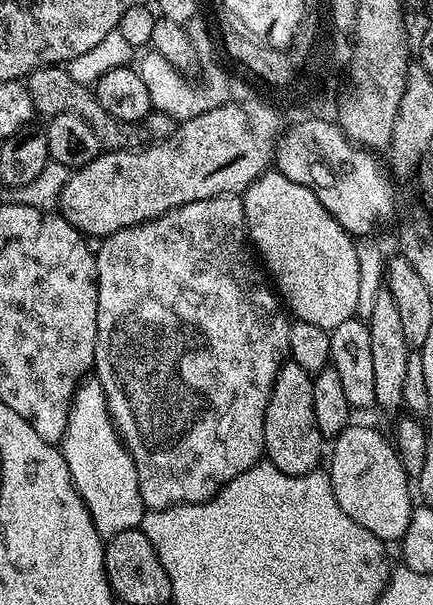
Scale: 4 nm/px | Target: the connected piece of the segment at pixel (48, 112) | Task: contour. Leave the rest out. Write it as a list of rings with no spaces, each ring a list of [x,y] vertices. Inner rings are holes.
[[[48,66],[33,70],[26,76],[25,83],[29,98],[33,98],[33,106],[40,117],[50,118],[57,114],[72,112],[77,114],[77,118],[85,118],[85,122],[89,122],[93,134],[97,134],[97,142],[100,149],[103,150],[136,152],[138,148],[148,148],[154,144],[165,142],[177,127],[176,120],[169,118],[169,114],[154,110],[137,122],[121,122],[121,118],[113,118],[113,114],[109,114],[109,110],[105,110],[105,106],[101,106],[101,102],[97,102],[94,91],[71,78],[66,67],[63,66]]]

